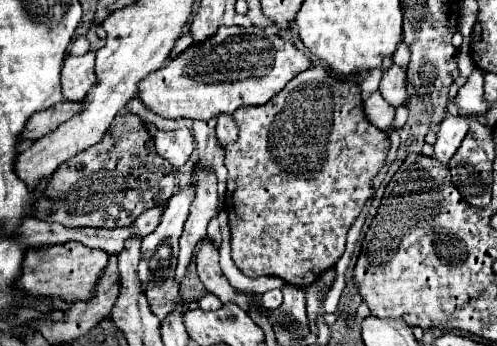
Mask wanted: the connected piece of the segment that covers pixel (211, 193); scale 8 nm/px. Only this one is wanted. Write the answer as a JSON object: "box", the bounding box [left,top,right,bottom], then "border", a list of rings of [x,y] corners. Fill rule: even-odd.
{"box":[175,171,217,283],"border":[[[203,171],[197,173],[197,191],[191,203],[189,217],[185,221],[183,235],[179,239],[179,257],[175,269],[175,283],[181,283],[185,271],[191,263],[193,251],[201,239],[207,237],[207,225],[217,215],[217,179],[215,175],[207,175]]]}

